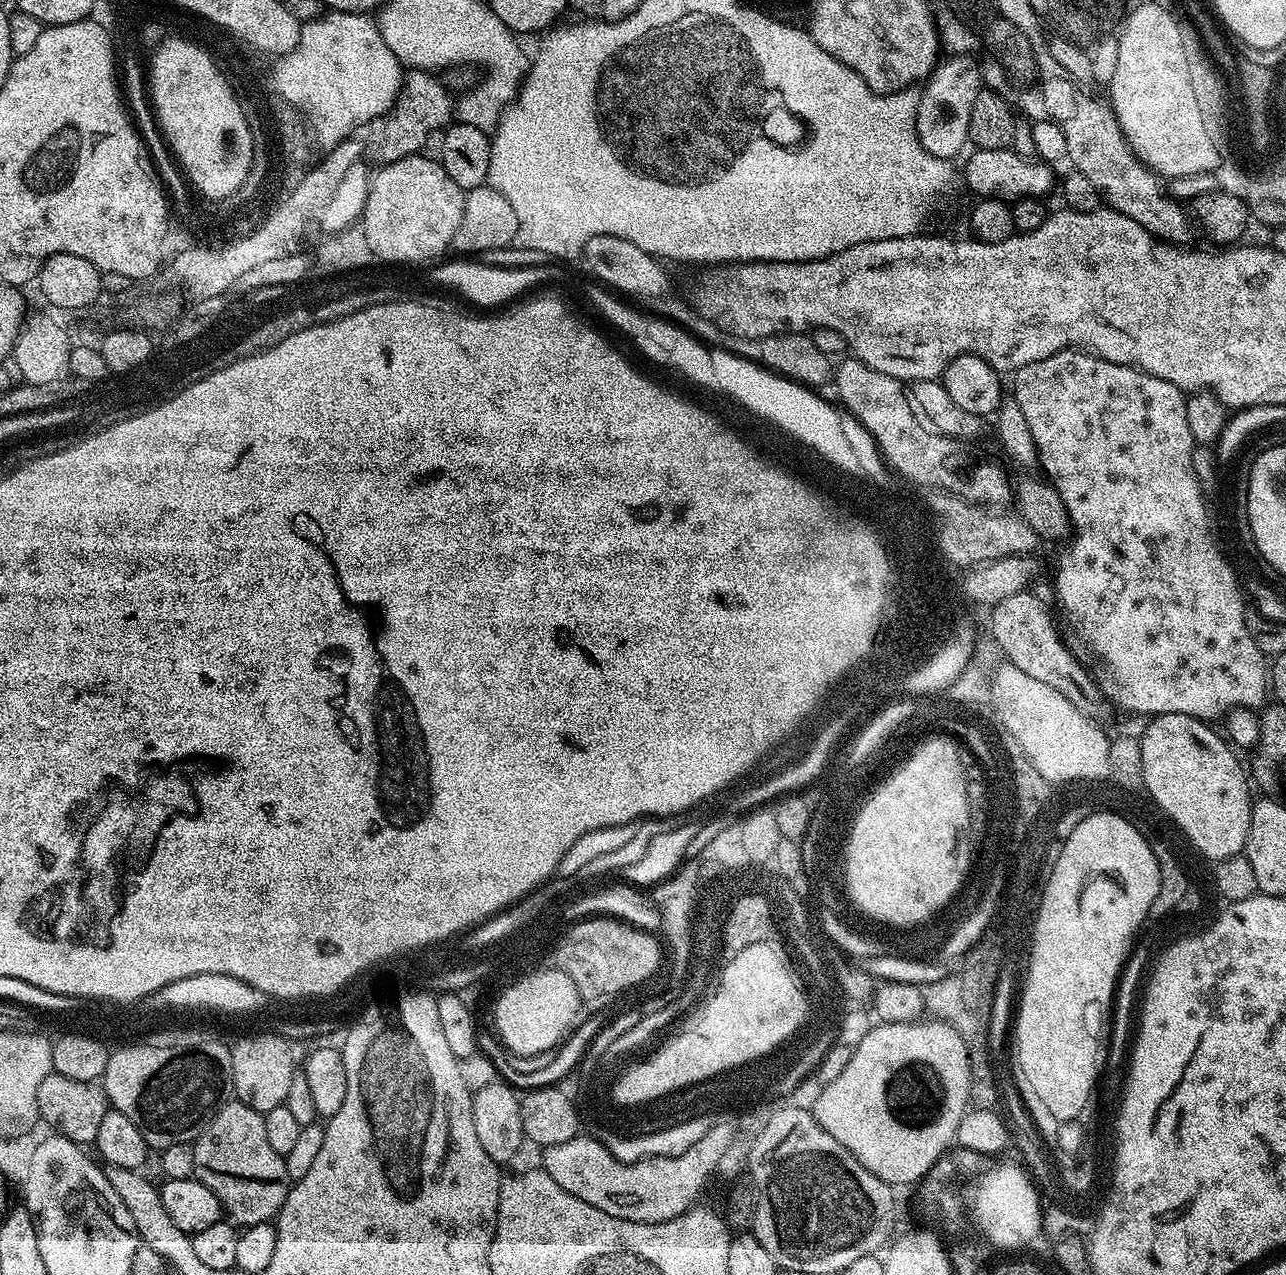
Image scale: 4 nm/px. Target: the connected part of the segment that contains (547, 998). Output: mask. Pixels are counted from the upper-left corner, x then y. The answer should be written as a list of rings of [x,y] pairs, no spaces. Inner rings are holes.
[[[544,973],[517,984],[508,992],[500,1005],[498,1039],[509,1053],[522,1057],[551,1053],[569,1035],[568,1020],[576,1009],[576,992],[572,984],[559,973]]]

